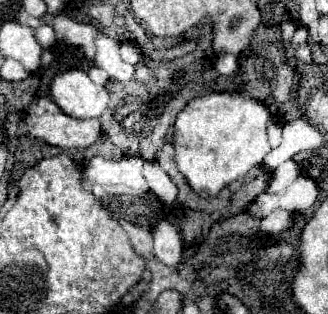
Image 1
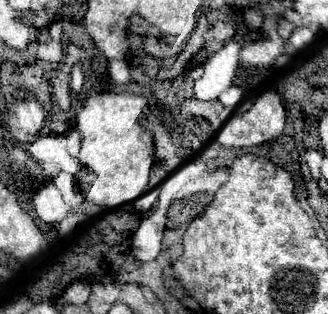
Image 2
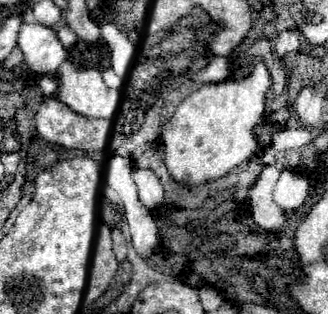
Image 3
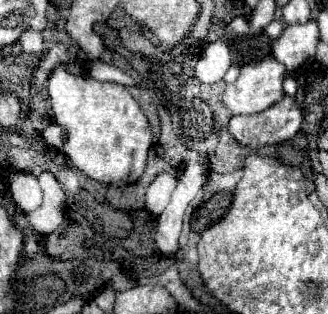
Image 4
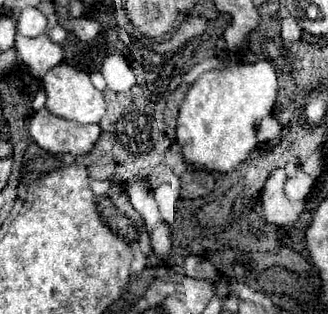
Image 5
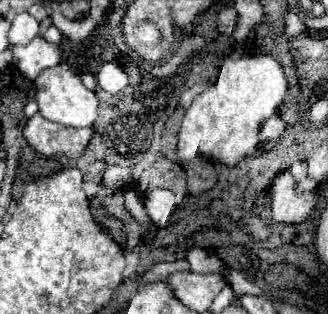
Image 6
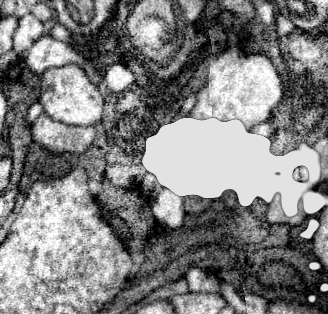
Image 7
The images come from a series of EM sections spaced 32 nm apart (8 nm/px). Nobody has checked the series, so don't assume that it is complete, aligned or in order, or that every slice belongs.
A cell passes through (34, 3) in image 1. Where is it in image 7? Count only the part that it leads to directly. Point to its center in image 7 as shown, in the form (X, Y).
(29, 30)

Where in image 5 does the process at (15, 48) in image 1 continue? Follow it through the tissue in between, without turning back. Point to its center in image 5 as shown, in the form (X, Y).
(39, 55)

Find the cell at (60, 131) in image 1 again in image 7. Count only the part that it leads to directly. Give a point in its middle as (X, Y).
(57, 138)

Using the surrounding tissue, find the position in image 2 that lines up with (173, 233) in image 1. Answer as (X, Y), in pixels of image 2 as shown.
(139, 233)

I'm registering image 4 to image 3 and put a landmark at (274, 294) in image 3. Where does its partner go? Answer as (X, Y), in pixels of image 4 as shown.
(44, 296)

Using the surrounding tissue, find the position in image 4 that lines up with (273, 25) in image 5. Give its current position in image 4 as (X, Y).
(51, 34)

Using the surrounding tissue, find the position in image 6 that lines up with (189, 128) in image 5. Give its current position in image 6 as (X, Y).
(188, 149)

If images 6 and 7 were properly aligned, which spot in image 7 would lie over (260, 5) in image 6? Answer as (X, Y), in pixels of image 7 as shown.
(253, 6)

